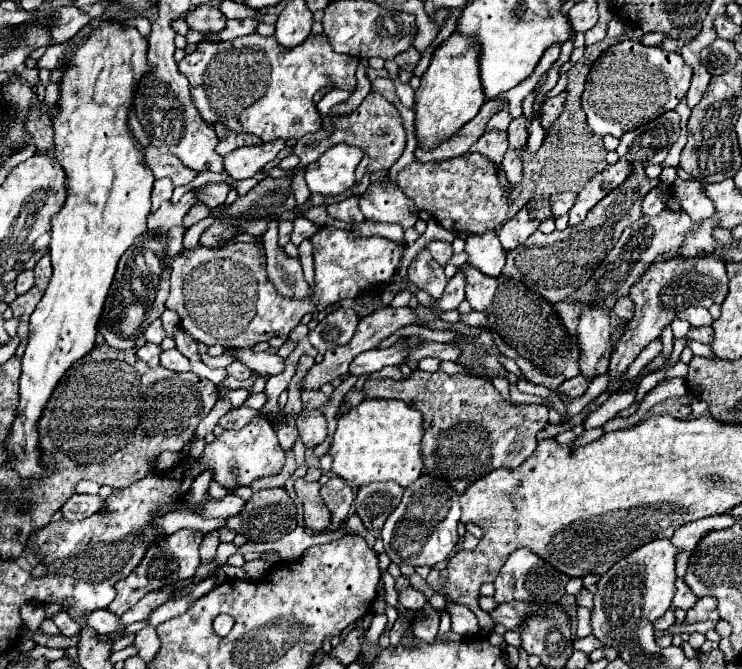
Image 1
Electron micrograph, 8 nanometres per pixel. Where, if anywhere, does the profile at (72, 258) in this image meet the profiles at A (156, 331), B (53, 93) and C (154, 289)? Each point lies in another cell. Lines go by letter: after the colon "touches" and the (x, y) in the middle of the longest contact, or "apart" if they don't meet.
A: apart
B: touches (59, 92)
C: touches (116, 269)

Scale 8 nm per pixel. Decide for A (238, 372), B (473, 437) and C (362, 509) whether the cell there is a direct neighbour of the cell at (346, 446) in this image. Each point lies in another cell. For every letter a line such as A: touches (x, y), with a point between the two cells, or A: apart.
A: apart
B: touches (422, 422)
C: touches (382, 481)

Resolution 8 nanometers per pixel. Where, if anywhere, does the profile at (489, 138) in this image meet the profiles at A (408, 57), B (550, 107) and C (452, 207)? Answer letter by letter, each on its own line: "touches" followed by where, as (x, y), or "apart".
A: apart
B: apart
C: touches (485, 155)

